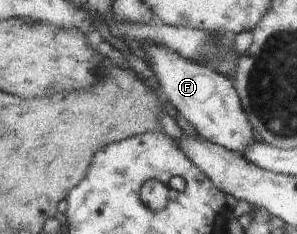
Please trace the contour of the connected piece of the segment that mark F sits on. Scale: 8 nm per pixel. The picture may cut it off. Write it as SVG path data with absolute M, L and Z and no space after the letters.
M141 44L145 62L155 71L165 100L170 101L198 135L235 153L245 153L253 145L253 128L241 107L233 78L217 73L204 63L185 59L165 47Z

